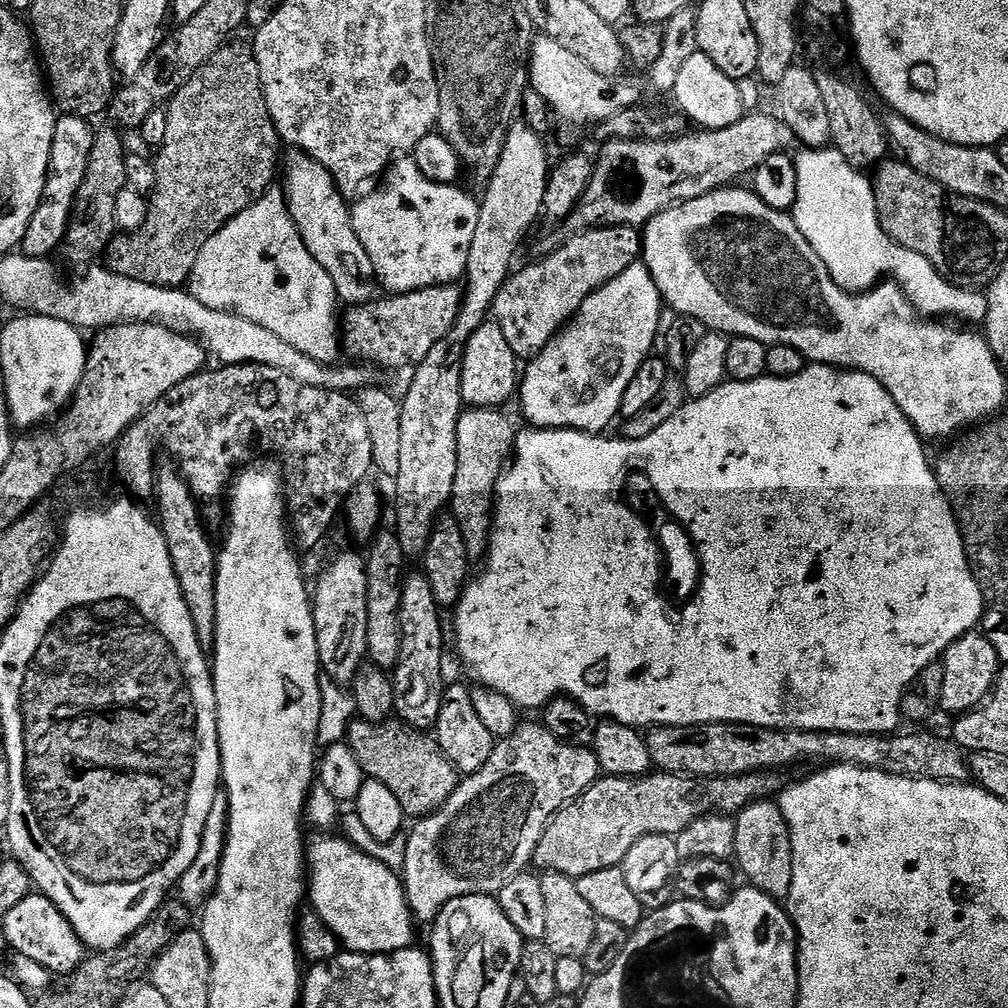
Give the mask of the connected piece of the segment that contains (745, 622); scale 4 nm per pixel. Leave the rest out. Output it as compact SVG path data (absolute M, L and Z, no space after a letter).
M809 363L802 370L802 374L794 374L794 378L778 378L765 374L750 382L728 380L710 394L689 399L688 403L682 406L682 410L678 410L678 414L670 418L670 422L662 422L662 426L658 426L654 434L646 434L646 438L637 440L623 438L611 440L608 434L574 432L570 428L529 427L527 431L521 431L517 435L514 463L496 483L492 530L486 553L488 565L477 580L475 577L465 587L460 599L454 605L456 652L460 655L461 662L472 671L477 685L492 688L498 694L510 698L517 709L540 710L555 696L570 696L586 711L591 712L593 717L617 720L619 724L637 730L651 730L655 727L699 728L702 724L749 724L755 728L786 728L794 732L849 732L863 736L892 734L899 729L896 727L902 724L900 703L904 700L904 694L919 681L922 670L937 663L955 640L973 631L983 621L986 611L985 589L968 562L956 514L952 511L947 496L940 490L930 460L928 464L928 456L924 453L925 441L914 430L914 426L908 421L898 402L894 402L886 386L882 386L882 382L878 382L878 378L870 374L850 372L846 368L835 368L829 364Z

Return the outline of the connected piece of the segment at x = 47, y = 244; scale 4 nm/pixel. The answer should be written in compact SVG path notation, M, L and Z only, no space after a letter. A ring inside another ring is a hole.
M61 115L56 122L54 130L54 142L50 150L50 166L46 186L42 194L42 202L38 202L38 210L34 210L34 218L30 218L30 226L26 227L23 238L22 252L25 256L51 257L52 251L57 251L58 245L63 241L64 234L68 229L68 222L72 217L72 207L78 194L78 186L82 186L82 178L86 178L86 166L90 162L90 150L96 141L94 128L91 128L89 121L82 116Z

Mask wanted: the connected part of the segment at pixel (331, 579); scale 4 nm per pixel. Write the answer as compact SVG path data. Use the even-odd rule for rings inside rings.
M336 556L324 568L324 573L320 576L320 581L317 582L316 588L314 584L314 595L311 597L312 602L312 617L314 618L314 630L316 631L316 641L318 642L318 658L320 659L320 667L323 675L327 679L341 686L351 685L356 679L356 675L364 667L368 660L368 643L366 642L366 630L368 629L368 615L366 614L366 590L368 589L368 569L365 559L358 556Z

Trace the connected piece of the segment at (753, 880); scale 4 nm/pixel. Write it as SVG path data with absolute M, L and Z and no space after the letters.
M759 800L746 806L736 817L735 863L749 885L765 892L777 902L787 901L794 882L792 869L792 839L779 803Z

